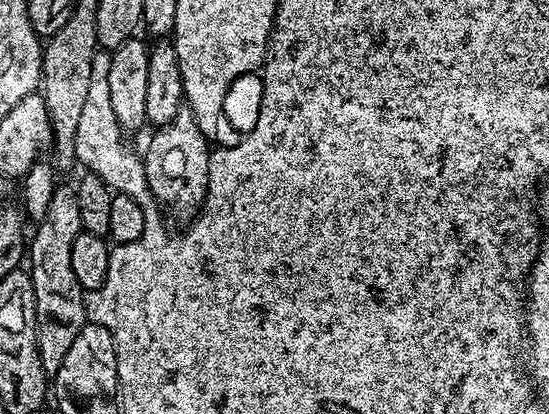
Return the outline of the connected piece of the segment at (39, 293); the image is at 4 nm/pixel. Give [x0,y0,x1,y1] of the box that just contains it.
[30,183,86,374]

